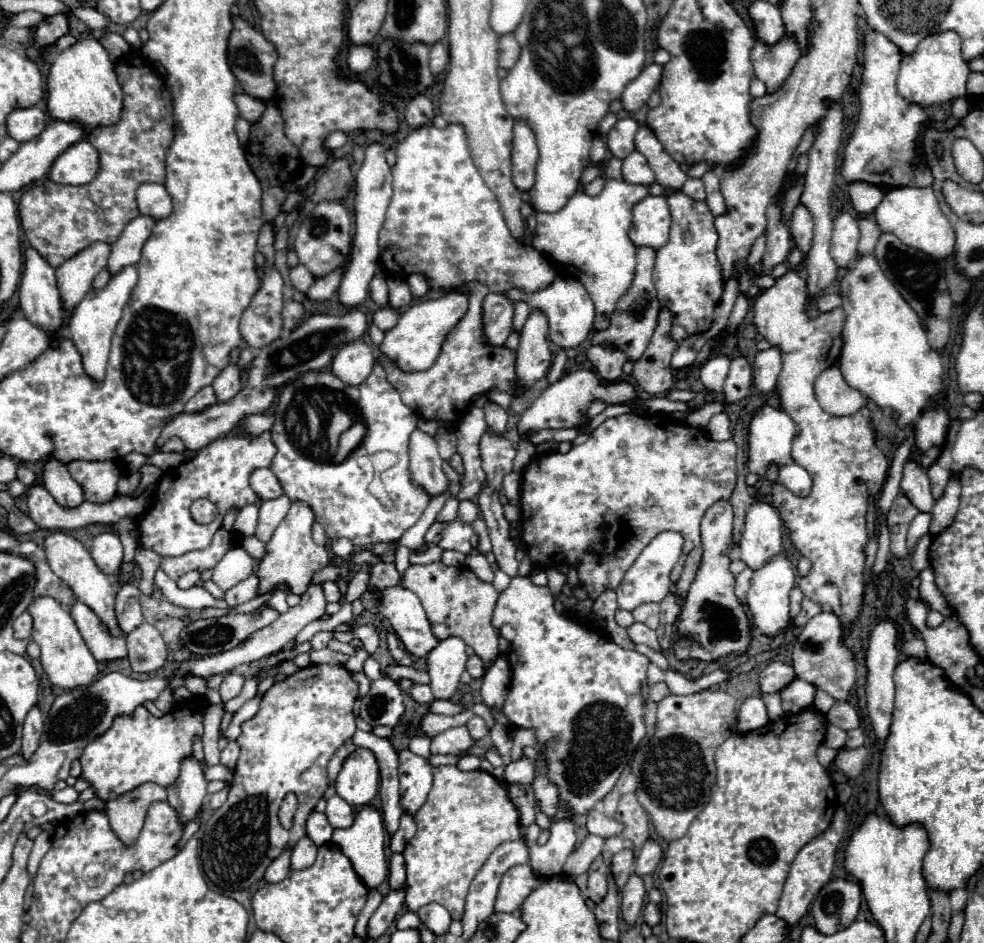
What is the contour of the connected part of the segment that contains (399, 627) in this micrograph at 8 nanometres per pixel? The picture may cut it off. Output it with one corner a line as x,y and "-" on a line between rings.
402,584
380,590
378,608
380,614
392,624
394,632
400,636
410,654
424,658
432,648
438,646
420,598

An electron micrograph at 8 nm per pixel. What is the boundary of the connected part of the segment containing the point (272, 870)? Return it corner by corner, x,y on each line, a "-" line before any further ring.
284,848
282,854
268,866
268,870
264,874
266,882
282,882
288,876
288,872
290,872
290,854
292,854
292,850

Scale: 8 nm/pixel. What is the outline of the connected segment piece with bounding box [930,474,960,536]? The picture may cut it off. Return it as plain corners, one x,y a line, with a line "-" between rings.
952,474
944,496
940,500
936,500
936,504
934,504
932,512
930,512
930,516
932,516
930,534
932,536
944,532
952,524
952,520
954,520
954,516
958,512
958,502
960,502
960,480
958,480
956,474

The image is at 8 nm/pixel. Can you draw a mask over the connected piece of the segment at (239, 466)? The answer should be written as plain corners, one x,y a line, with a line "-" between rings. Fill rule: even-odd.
270,432
256,438
226,436
218,438
198,452
196,458
184,460
180,466
162,472
152,504
142,518
138,518
138,542
160,556
182,556
192,550
202,550
210,544
214,532
222,526
222,518
232,508
244,508
256,502
256,494
248,484
250,472
262,466
270,466
276,454
-
198,498
210,500
218,508
218,516
210,524
198,524
190,516
190,504

